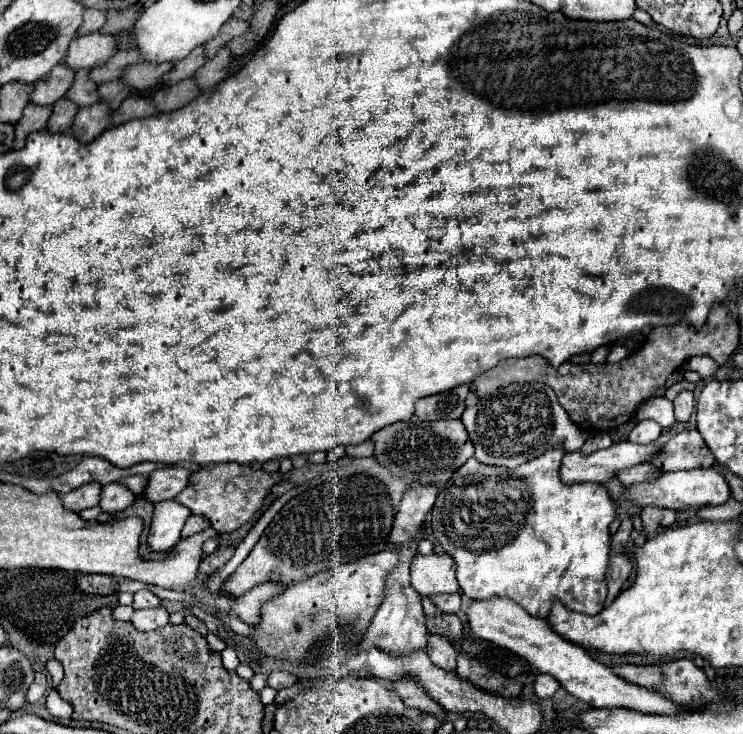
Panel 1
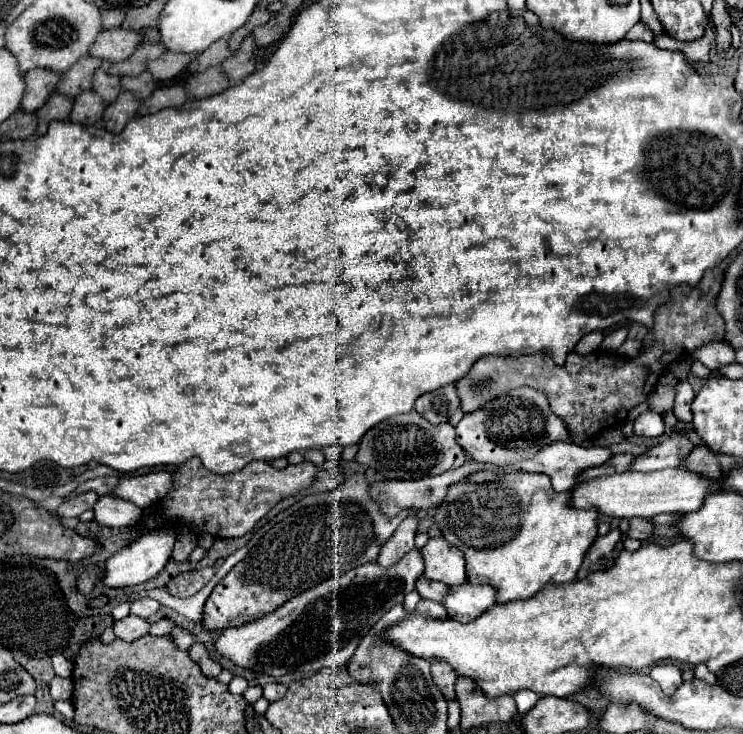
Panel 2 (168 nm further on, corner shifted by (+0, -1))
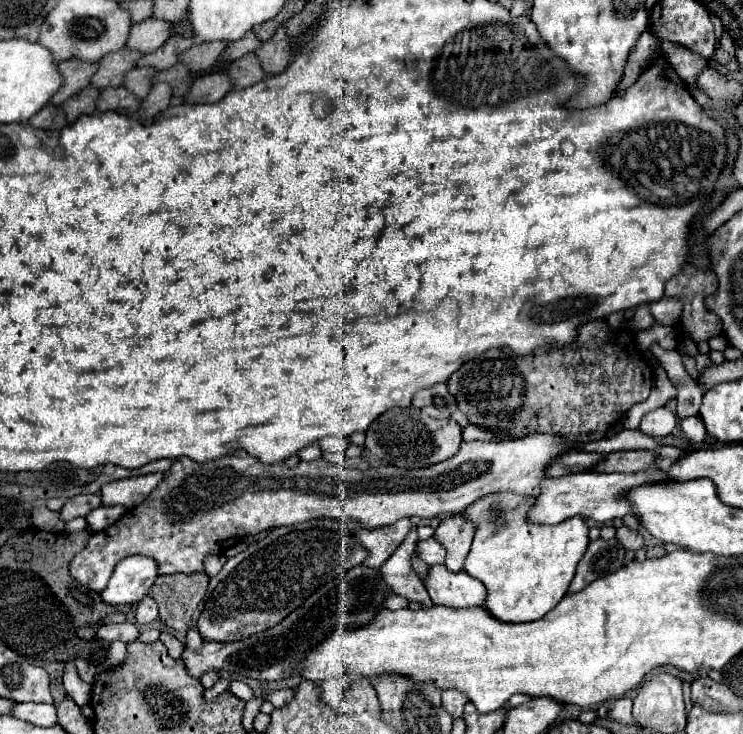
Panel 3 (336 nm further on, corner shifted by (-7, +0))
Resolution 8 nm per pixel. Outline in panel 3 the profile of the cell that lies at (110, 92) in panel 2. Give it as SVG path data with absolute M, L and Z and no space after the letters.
M133 68L125 74L123 86L133 92L137 98L145 98L151 88L151 76L155 74L153 68Z

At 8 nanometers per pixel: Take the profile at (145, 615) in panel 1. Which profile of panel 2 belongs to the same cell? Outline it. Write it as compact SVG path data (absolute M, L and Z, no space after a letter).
M132 615L114 623L114 635L122 641L134 641L134 639L146 635L148 629L150 629L150 623L146 619L132 617Z

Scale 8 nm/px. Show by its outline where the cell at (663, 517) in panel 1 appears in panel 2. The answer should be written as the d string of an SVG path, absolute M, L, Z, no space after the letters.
M630 519L630 529L628 529L628 537L630 539L638 539L638 541L646 541L652 535L654 525L648 519Z

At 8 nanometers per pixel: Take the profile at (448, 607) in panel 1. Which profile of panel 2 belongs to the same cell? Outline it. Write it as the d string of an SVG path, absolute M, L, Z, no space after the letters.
M422 575L422 577L416 579L416 591L420 593L422 599L432 599L432 601L442 603L448 589L446 589L446 585L442 585L440 581L428 581L428 579Z

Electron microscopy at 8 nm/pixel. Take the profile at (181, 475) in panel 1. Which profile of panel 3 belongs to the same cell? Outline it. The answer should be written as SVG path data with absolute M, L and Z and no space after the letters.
M145 474L145 476L135 476L135 478L123 478L123 480L113 480L101 486L101 498L105 506L125 506L125 508L135 508L157 488L161 482L163 474Z

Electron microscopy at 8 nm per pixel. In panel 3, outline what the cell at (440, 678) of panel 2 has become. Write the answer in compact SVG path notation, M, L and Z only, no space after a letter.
M447 688L443 690L443 708L453 716L453 718L459 718L463 714L463 706L469 702L469 698L453 688Z

